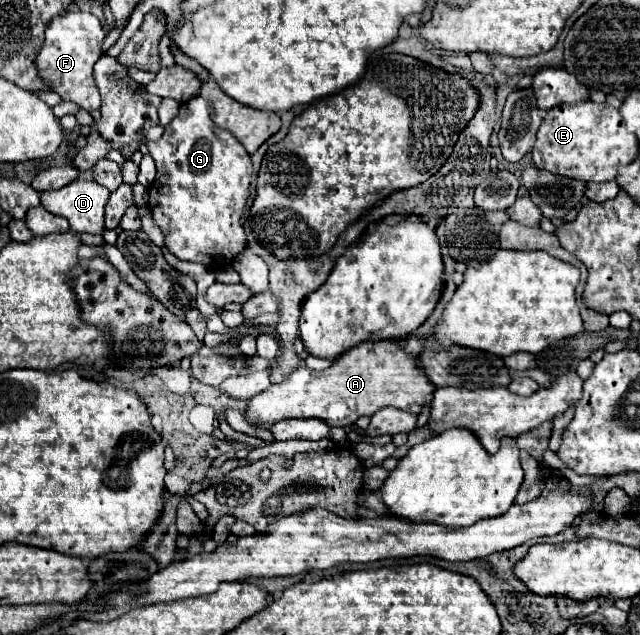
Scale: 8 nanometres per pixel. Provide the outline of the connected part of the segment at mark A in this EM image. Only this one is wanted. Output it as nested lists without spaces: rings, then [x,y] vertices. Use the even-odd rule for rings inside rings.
[[[376,341],[360,343],[342,353],[328,369],[314,371],[298,367],[284,377],[282,383],[272,383],[266,391],[250,397],[242,417],[260,429],[270,429],[282,419],[324,419],[332,427],[354,425],[360,415],[374,415],[382,407],[398,407],[410,413],[420,413],[422,405],[432,399],[434,385],[418,371],[416,359],[404,353],[402,343]]]

